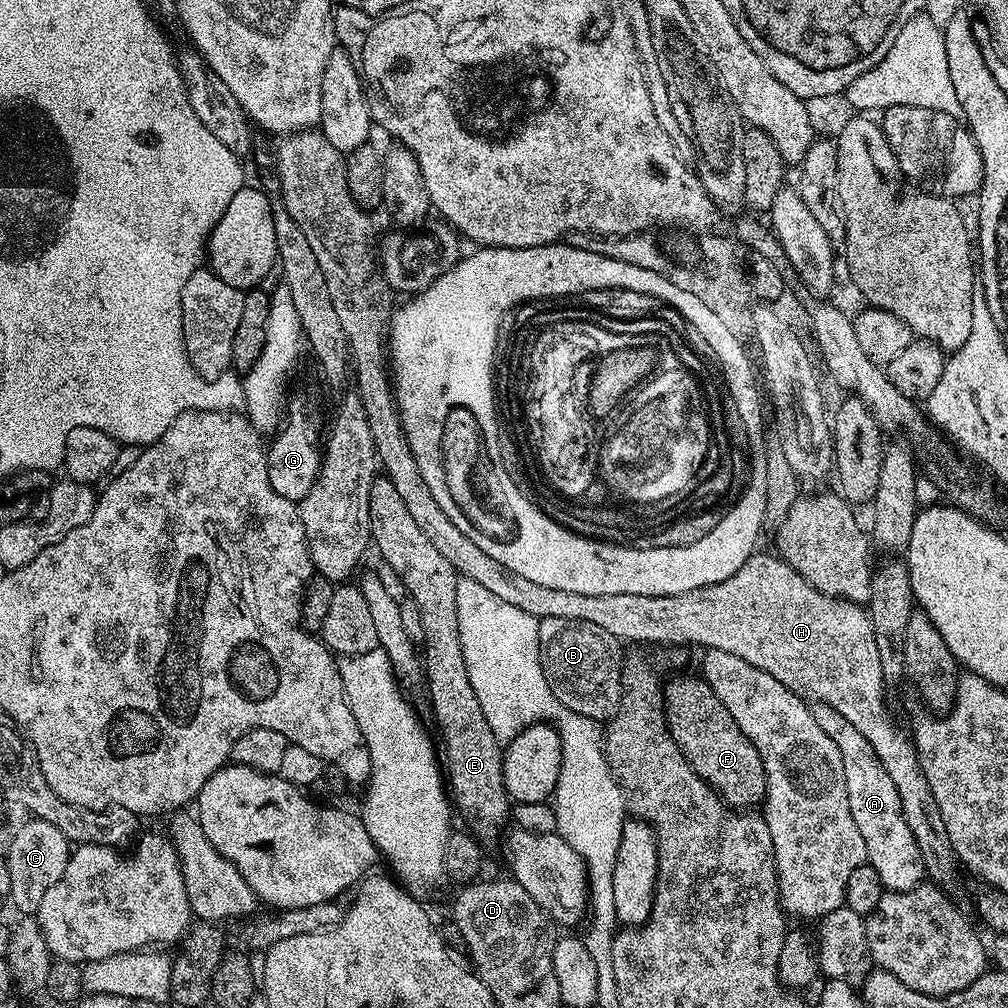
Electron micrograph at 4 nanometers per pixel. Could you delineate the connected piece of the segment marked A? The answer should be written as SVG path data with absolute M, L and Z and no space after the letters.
M873 763L873 768L852 768L845 767L846 774L846 790L850 798L850 815L854 817L854 826L858 826L858 834L862 834L862 842L866 842L866 854L868 855L867 863L874 866L874 870L878 870L878 878L882 882L884 889L890 892L905 892L906 890L914 890L925 879L924 859L918 850L918 842L914 842L914 834L910 834L910 826L906 826L906 818L902 818L902 802L898 802L898 790L894 790L894 782L890 778L890 774L886 774L886 770L879 764Z

